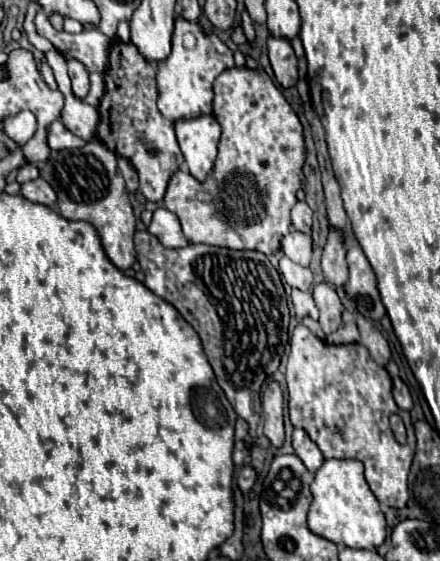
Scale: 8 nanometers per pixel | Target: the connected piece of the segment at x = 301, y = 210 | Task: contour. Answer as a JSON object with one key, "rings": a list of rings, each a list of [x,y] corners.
{"rings":[[[298,202],[292,208],[292,224],[294,224],[296,230],[300,230],[304,234],[310,234],[310,228],[312,228],[312,208],[306,202]]]}

